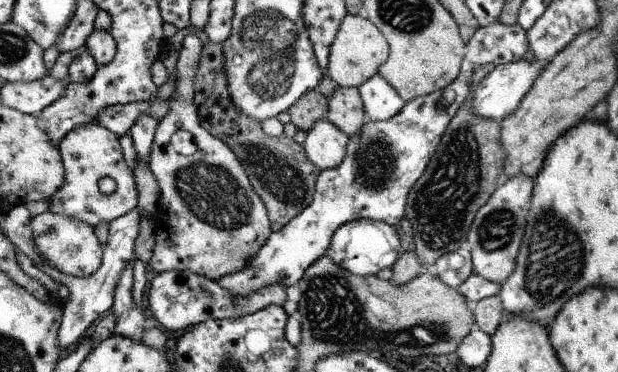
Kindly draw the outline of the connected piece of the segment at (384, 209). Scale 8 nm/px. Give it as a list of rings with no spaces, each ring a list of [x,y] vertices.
[[[498,22],[477,27],[473,37],[466,42],[466,58],[454,83],[443,90],[405,102],[402,111],[389,121],[367,121],[359,133],[349,137],[347,155],[341,165],[321,171],[311,206],[298,218],[291,219],[283,230],[271,234],[266,246],[247,263],[245,269],[223,275],[217,283],[231,291],[231,295],[239,297],[251,295],[273,283],[283,283],[289,288],[299,284],[306,272],[326,255],[339,227],[355,220],[369,219],[396,228],[405,215],[409,191],[425,174],[431,155],[441,145],[442,136],[469,95],[475,70],[487,63],[499,66],[523,60],[528,46],[527,32],[521,25]]]

